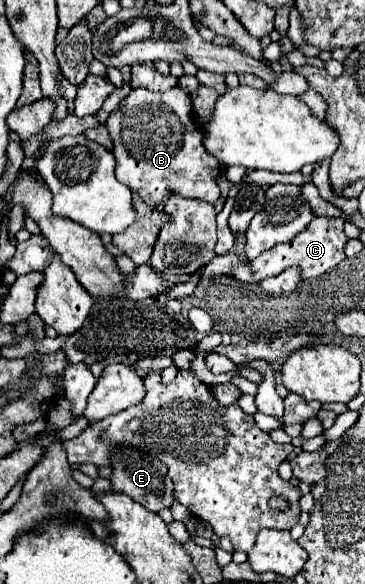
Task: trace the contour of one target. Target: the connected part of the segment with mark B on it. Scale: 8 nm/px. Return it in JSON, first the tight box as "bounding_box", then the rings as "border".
{"bounding_box":[106,87,222,209],"border":[[[172,87],[164,93],[132,89],[130,95],[108,115],[106,127],[114,141],[112,153],[116,157],[116,177],[136,191],[144,203],[154,209],[164,209],[170,191],[212,205],[222,199],[218,187],[222,165],[204,149],[204,135],[194,125],[190,95],[180,87]]]}

